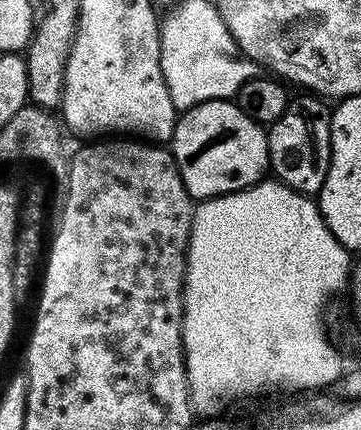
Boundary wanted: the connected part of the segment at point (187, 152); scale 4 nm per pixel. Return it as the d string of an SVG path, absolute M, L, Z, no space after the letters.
M226 99L223 101L204 101L199 103L195 107L184 110L177 118L177 126L173 132L173 140L171 142L171 152L173 158L177 160L177 166L179 167L179 175L183 179L183 183L187 187L187 191L195 199L204 199L207 197L218 197L219 195L227 195L228 193L234 193L240 189L246 189L252 185L256 185L258 181L262 180L266 176L269 169L269 139L266 130L255 119L251 119L238 107L236 100Z

